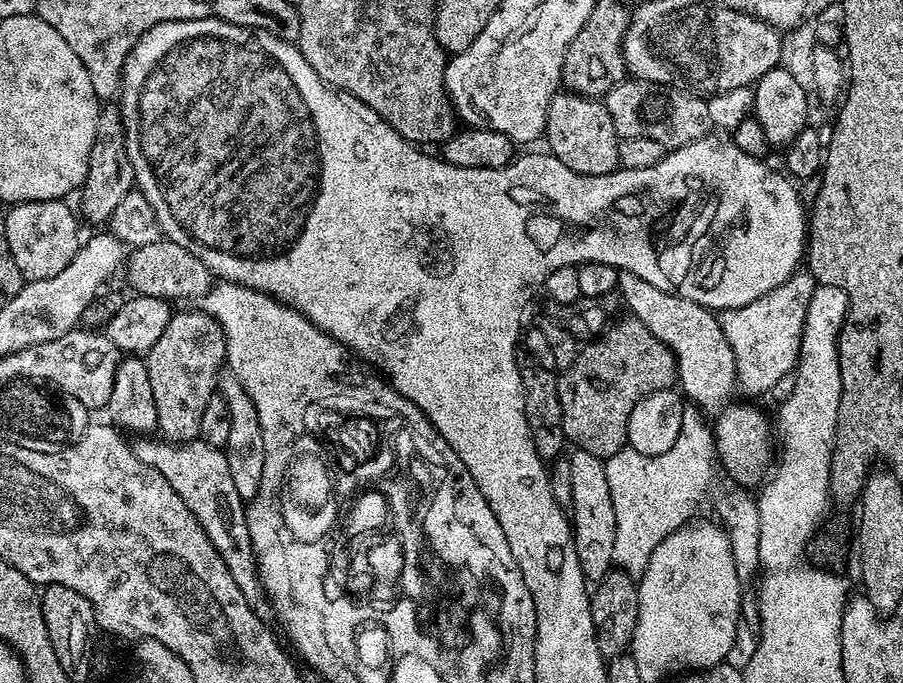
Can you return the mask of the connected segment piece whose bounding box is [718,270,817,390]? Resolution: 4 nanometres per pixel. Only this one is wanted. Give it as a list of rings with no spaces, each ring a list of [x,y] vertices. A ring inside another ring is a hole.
[[[797,270],[782,286],[770,290],[770,294],[762,294],[762,298],[741,308],[729,308],[719,313],[722,333],[734,352],[736,383],[741,389],[760,387],[770,390],[774,382],[796,371],[806,308],[816,286],[807,270]]]

